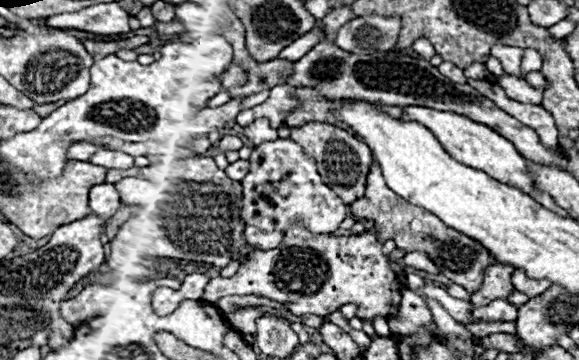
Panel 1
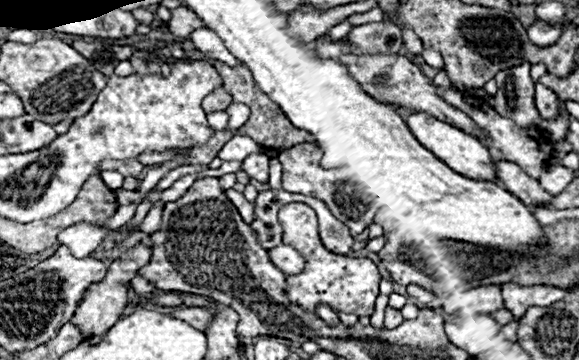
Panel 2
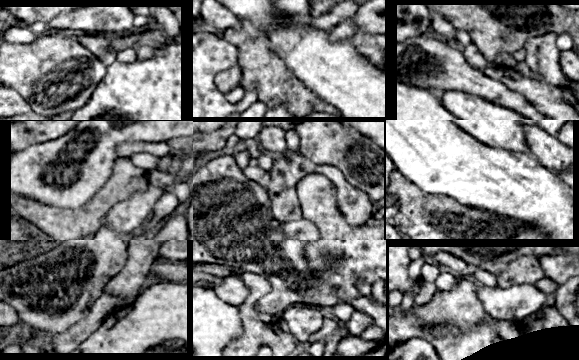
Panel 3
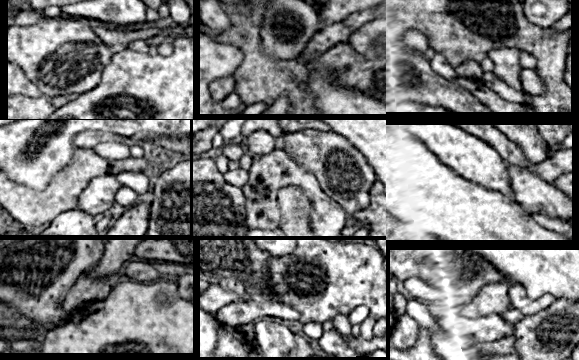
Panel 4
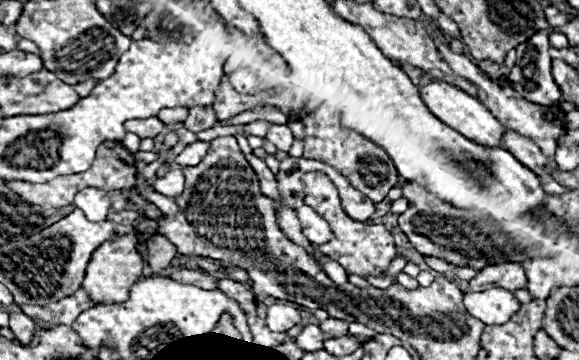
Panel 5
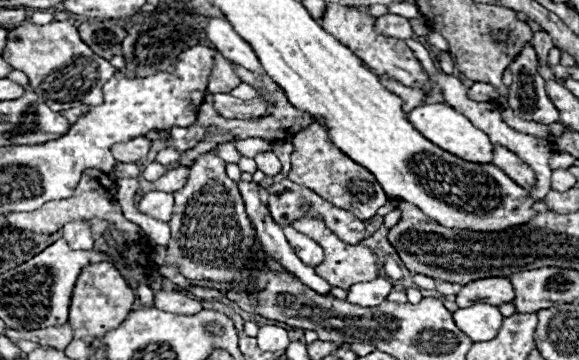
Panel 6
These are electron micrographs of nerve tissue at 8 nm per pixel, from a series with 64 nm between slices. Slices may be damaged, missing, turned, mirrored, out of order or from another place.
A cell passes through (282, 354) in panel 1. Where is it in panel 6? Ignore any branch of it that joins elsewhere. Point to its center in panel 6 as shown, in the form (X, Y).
(271, 339)

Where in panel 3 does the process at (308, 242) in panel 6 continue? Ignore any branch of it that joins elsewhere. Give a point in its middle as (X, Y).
(304, 232)

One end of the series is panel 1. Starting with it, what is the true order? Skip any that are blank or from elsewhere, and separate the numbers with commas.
1, 4, 3, 2, 5, 6

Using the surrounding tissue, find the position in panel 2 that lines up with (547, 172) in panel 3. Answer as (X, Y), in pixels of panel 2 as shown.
(525, 210)

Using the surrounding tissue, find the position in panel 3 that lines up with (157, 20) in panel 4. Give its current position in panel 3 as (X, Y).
(143, 28)

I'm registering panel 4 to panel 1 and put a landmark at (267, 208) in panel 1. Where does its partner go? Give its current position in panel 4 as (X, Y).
(266, 213)

